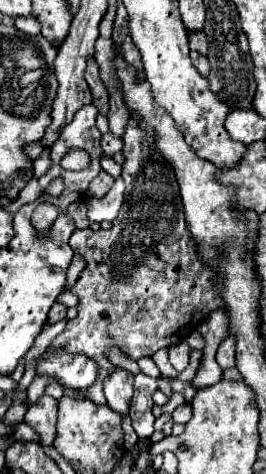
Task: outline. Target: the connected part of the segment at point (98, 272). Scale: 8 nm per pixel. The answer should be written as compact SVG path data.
M128 122L122 140L124 140L122 154L126 158L126 162L122 164L122 178L126 182L126 192L124 192L126 198L122 210L116 216L114 226L110 230L94 232L86 228L86 230L76 230L72 234L70 246L78 256L86 260L88 266L82 270L80 278L70 288L70 292L78 296L78 316L70 320L68 324L70 330L64 330L50 344L50 348L84 352L98 360L102 372L98 376L98 382L90 390L86 390L88 398L96 404L106 404L102 384L116 370L116 366L106 358L108 348L118 348L122 354L126 354L132 360L138 360L142 356L152 356L160 348L170 348L182 342L184 336L196 330L208 314L222 308L222 300L212 290L214 272L198 258L194 250L194 240L186 230L184 208L178 194L174 172L170 170L170 166L166 166L166 162L162 162L162 158L158 158L158 152L150 146L150 138L146 138L146 134L142 134L142 130L134 126L134 122Z

